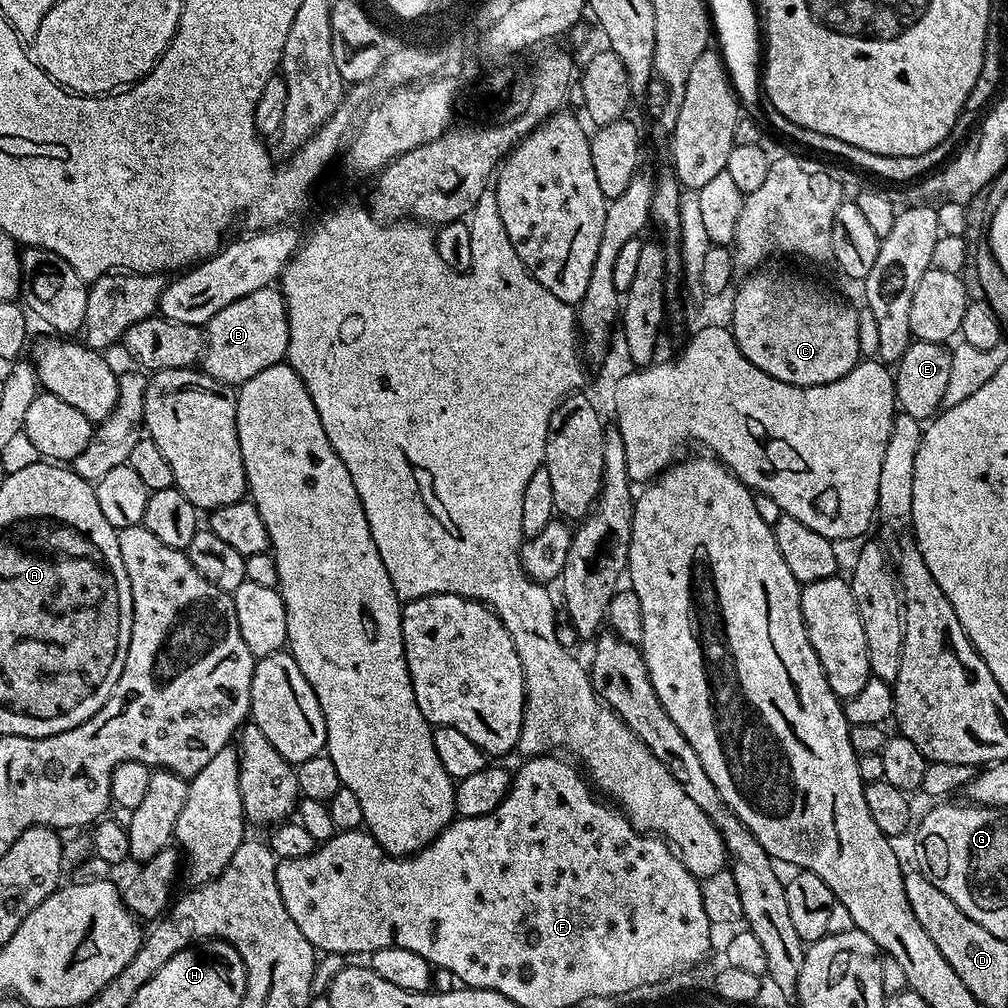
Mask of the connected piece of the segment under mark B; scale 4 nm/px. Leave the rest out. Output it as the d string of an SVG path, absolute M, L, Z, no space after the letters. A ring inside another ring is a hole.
M279 287L254 290L254 294L246 294L246 298L238 298L238 302L230 302L223 310L218 310L214 318L204 328L204 355L202 371L210 378L229 386L245 384L250 378L257 376L262 370L281 363L288 354L288 307Z

